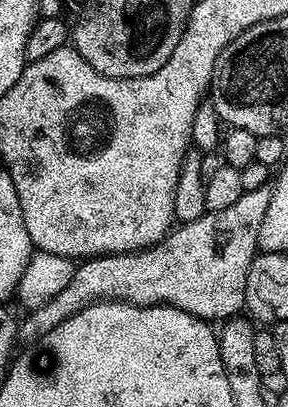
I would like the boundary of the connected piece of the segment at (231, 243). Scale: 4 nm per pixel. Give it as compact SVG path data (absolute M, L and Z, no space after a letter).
M266 183L258 186L258 190L244 192L238 202L224 210L207 211L194 222L173 227L159 244L150 248L81 259L73 267L66 287L19 321L17 341L24 346L34 345L87 304L99 302L163 304L209 322L239 317L245 311L247 274L258 253L262 218L271 197L272 184Z

